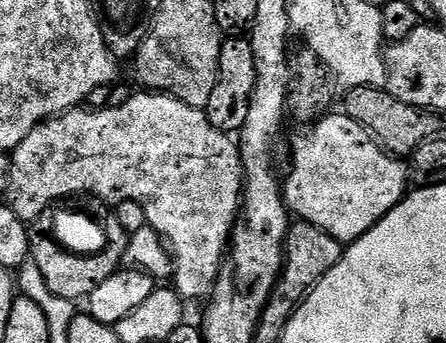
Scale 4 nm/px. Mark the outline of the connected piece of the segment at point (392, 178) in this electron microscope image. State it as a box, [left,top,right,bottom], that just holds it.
[283,112,410,244]

